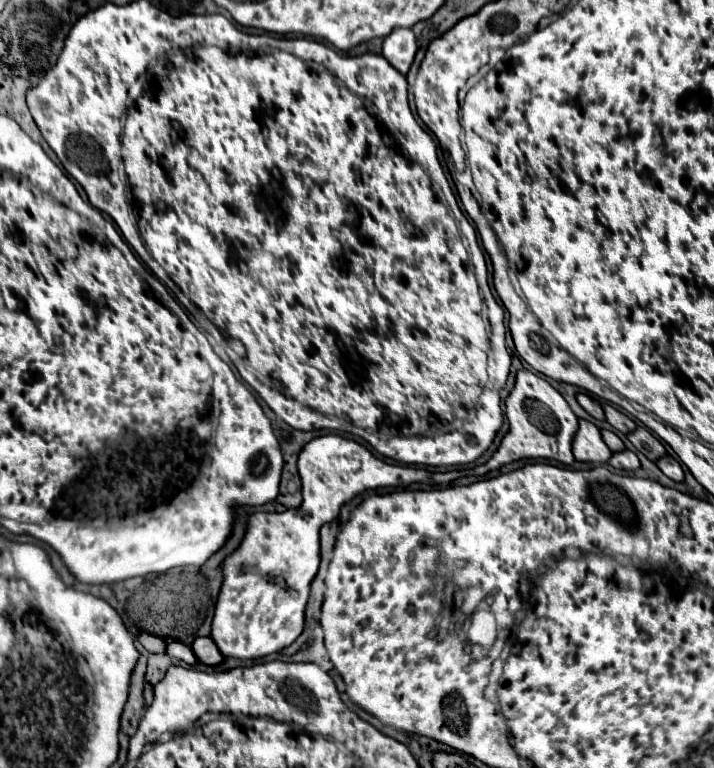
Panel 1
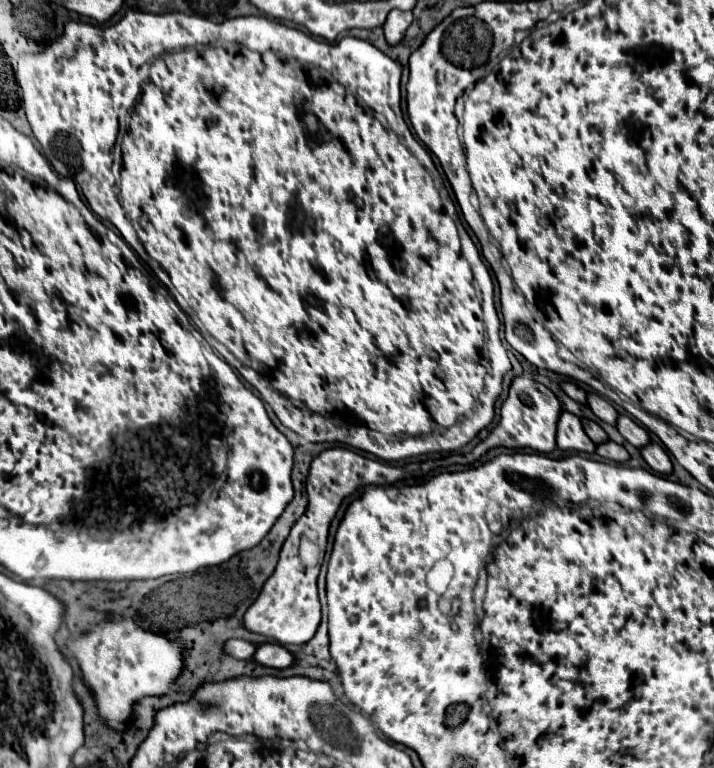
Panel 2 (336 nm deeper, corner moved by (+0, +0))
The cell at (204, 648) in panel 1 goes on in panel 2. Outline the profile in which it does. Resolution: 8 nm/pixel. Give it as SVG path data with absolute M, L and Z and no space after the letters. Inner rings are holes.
M264 643L258 647L254 661L258 661L260 665L266 665L266 667L274 667L274 669L286 669L294 663L294 655L282 645Z

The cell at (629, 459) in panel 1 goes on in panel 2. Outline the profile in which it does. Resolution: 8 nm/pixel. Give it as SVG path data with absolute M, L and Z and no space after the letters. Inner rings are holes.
M606 441L606 443L598 445L598 447L596 447L596 453L598 453L600 457L604 457L604 459L608 459L608 461L616 461L616 463L626 463L626 461L630 459L628 451L626 451L622 445L614 443L614 441Z

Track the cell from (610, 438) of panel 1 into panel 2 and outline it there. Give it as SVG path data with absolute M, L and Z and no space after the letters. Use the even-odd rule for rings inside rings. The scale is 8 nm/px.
M582 419L582 427L584 427L584 431L586 431L586 435L596 443L596 445L600 445L600 443L604 443L604 441L608 441L608 435L606 435L606 431L598 425L598 423L594 423L594 421L590 421L590 419Z

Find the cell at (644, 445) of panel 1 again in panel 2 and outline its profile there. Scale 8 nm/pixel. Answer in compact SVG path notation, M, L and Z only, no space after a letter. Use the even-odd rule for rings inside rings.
M620 415L620 417L618 417L616 429L620 431L620 435L622 435L628 443L632 443L632 445L638 447L638 449L642 449L644 445L648 445L648 441L650 441L648 431L646 431L644 427L640 427L640 425L638 425L632 417L628 417L628 415Z

